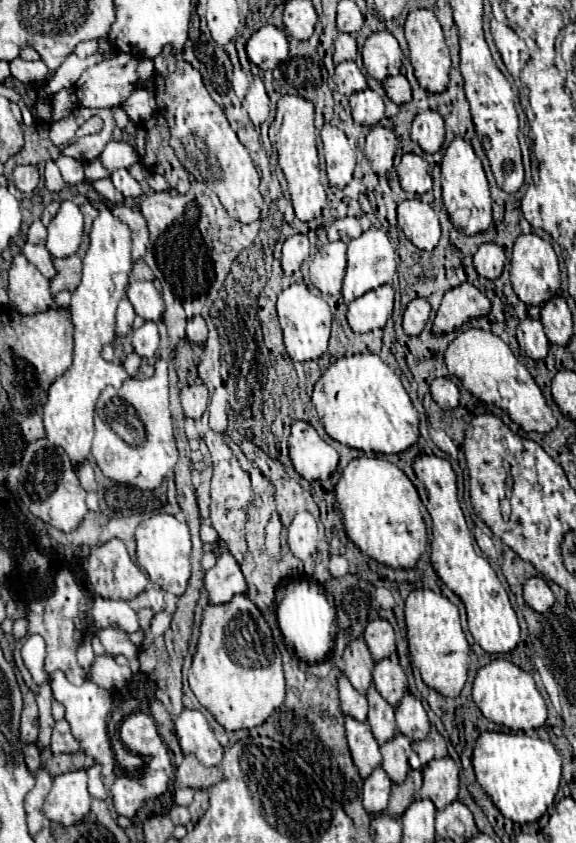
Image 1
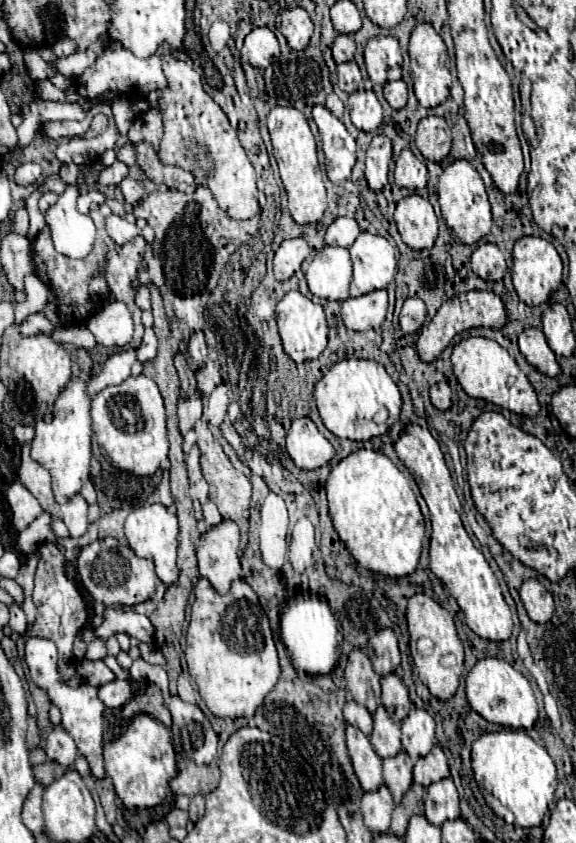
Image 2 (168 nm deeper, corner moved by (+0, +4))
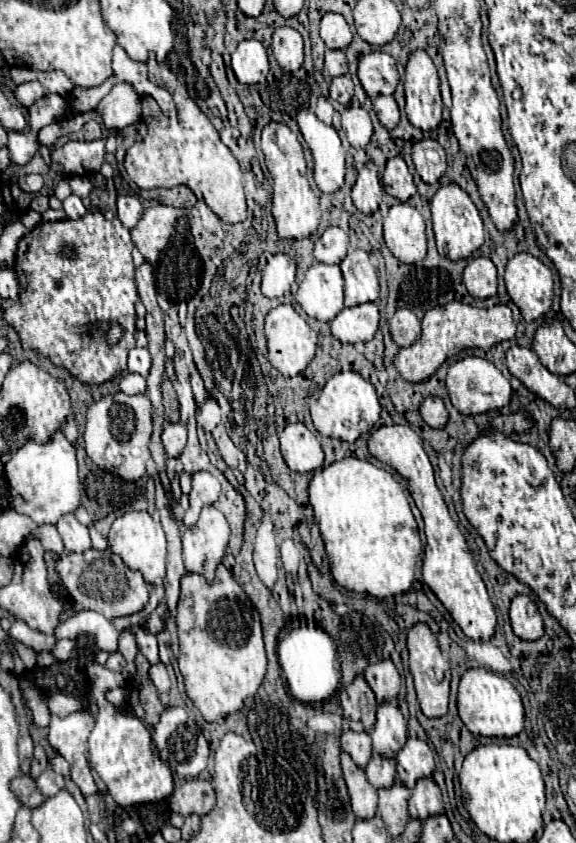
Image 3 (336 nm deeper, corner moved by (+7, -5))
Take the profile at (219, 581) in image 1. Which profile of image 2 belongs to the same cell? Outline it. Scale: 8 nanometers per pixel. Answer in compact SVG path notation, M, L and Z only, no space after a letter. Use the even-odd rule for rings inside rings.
M222 521L200 537L200 545L196 547L200 577L208 579L220 595L228 593L232 581L242 577L238 543L238 525L234 521Z

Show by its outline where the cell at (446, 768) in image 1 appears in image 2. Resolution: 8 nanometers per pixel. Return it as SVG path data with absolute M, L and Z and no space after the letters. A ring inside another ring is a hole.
M450 777L428 785L424 803L426 803L426 819L434 825L442 825L444 821L456 819L460 815L458 791Z

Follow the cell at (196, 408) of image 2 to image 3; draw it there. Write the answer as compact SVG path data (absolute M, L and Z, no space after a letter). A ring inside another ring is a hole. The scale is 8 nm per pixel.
M177 422L177 424L165 424L163 428L163 434L161 434L161 442L163 442L163 448L167 452L169 458L179 458L185 444L187 444L187 428L185 424Z

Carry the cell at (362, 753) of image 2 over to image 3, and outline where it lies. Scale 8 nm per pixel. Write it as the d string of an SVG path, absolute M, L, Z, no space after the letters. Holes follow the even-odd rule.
M347 752L341 754L341 766L343 766L343 776L349 788L351 796L351 808L357 818L373 818L377 812L377 792L375 788L367 782L363 770L351 760Z

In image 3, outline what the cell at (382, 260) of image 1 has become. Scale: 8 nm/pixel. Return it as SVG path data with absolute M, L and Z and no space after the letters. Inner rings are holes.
M349 250L349 254L341 262L341 272L345 278L345 306L377 300L379 278L367 252Z

